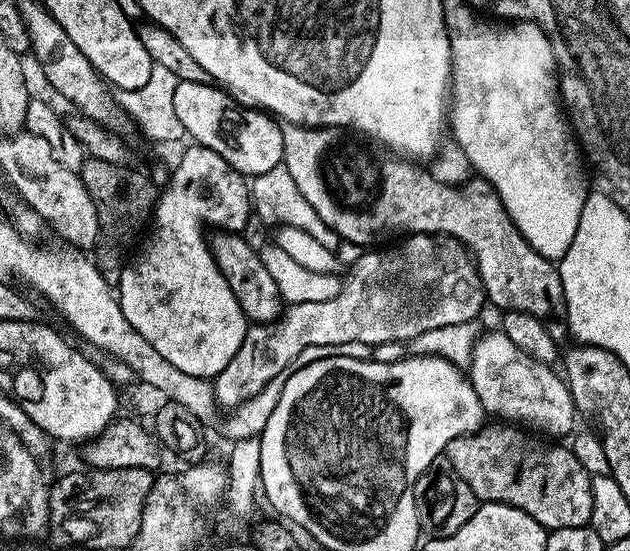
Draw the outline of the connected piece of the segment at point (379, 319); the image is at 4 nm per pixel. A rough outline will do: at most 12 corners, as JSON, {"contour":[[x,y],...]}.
{"contour":[[463,244],[365,250],[330,302],[253,323],[214,378],[254,398],[307,348],[377,346],[486,308]]}

